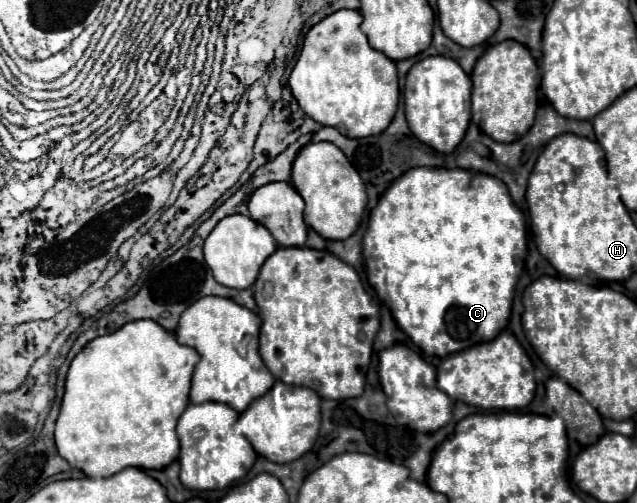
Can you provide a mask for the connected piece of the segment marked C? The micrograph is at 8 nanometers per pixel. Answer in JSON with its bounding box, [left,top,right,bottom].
[363,168,527,356]

